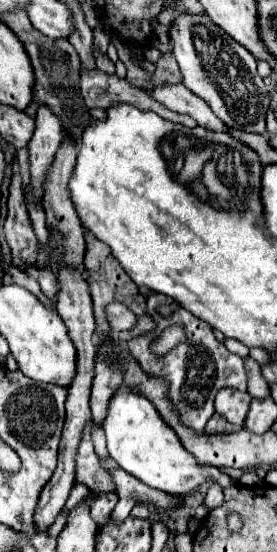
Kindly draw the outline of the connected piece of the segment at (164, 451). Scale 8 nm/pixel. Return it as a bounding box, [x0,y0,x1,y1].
[103,392,235,496]

